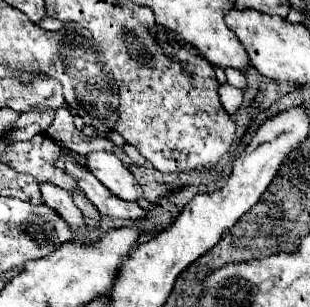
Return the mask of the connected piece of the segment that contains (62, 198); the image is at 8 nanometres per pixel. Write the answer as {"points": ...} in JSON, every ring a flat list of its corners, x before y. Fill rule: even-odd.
{"points":[[41,184,41,194,45,198,45,204,49,208,53,208,69,226,71,230,83,230,85,228,85,220,81,210,75,206,71,194,67,194,65,190,53,186,53,184]]}

